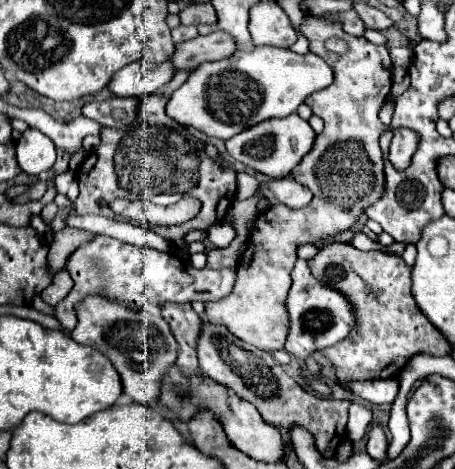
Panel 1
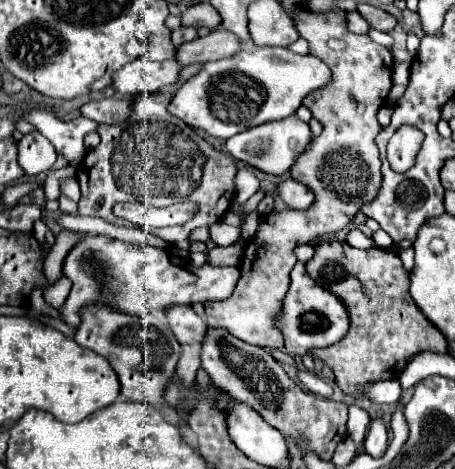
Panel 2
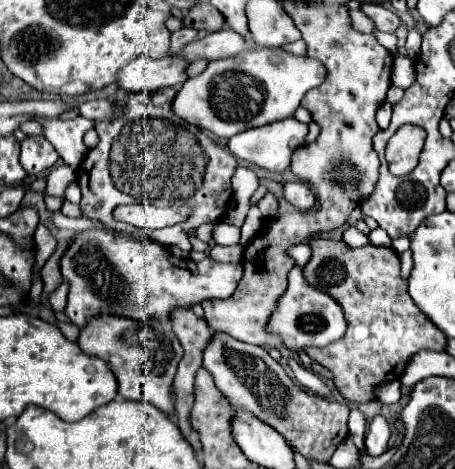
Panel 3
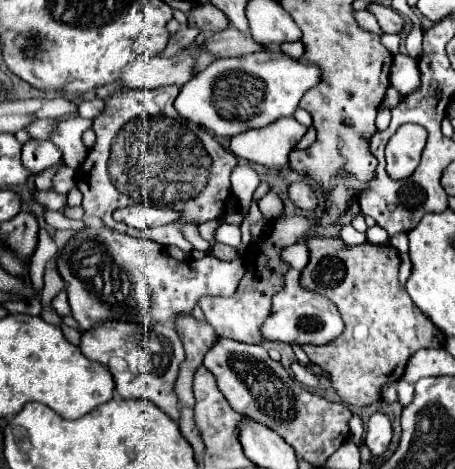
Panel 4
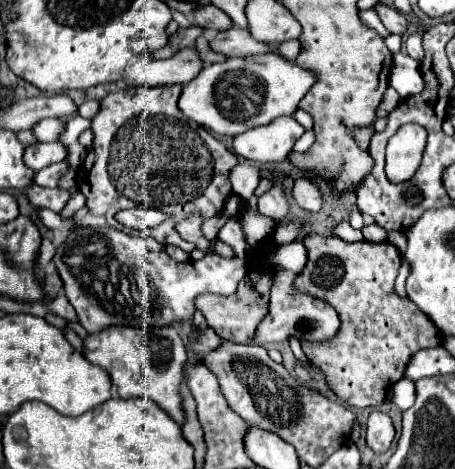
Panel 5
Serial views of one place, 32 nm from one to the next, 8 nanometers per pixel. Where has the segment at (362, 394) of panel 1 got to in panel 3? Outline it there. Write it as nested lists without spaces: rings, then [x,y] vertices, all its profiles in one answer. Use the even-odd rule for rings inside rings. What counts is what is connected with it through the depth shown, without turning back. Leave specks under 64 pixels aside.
[[[392,380],[388,384],[378,384],[374,390],[374,400],[382,404],[394,404],[400,400],[400,380]]]

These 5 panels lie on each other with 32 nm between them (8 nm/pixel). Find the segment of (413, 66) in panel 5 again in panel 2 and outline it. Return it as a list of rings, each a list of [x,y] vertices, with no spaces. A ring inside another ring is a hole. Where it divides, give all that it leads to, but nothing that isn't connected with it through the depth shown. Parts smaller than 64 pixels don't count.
[[[408,62],[394,64],[392,80],[394,80],[394,84],[408,84],[410,82],[410,64]]]

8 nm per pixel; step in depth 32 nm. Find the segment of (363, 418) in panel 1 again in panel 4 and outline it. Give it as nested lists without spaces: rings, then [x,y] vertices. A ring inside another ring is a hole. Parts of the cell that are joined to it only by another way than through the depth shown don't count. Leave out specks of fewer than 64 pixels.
[[[354,412],[354,414],[352,414],[352,420],[350,420],[350,437],[358,447],[362,445],[362,434],[364,434],[362,416]]]

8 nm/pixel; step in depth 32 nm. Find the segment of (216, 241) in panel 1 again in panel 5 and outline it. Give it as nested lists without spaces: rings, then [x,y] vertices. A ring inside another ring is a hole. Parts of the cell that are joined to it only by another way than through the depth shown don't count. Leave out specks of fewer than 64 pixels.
[[[226,222],[226,224],[220,228],[220,232],[218,232],[218,240],[230,244],[230,246],[234,248],[234,252],[236,252],[238,258],[246,258],[246,254],[248,254],[248,250],[250,250],[250,246],[244,242],[242,228],[238,228],[236,222]]]

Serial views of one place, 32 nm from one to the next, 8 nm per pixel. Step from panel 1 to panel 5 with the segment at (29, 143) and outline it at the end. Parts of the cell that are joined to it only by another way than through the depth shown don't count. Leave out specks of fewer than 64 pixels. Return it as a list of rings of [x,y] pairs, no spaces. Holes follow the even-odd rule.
[[[34,142],[24,150],[24,164],[36,173],[50,164],[62,162],[64,158],[66,150],[56,142]]]

